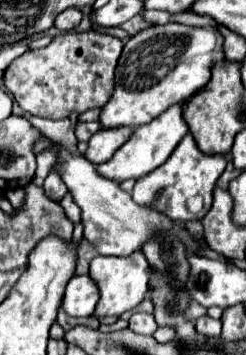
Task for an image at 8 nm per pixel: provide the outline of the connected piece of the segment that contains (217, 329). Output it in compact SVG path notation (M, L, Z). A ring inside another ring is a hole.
M199 317L195 327L205 337L219 337L221 335L221 321L211 319L211 317Z

